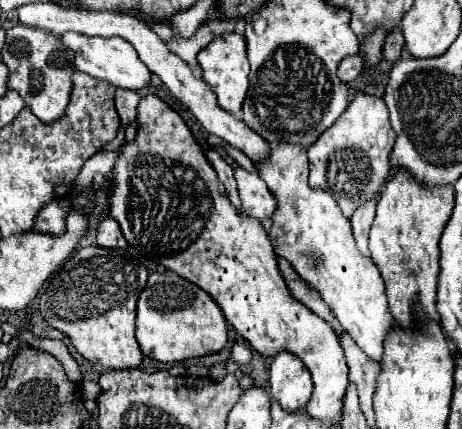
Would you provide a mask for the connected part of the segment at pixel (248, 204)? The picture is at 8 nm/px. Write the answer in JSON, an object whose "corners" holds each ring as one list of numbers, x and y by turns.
{"corners":[[235,169,237,189,241,197,241,209,255,219,269,219,275,213,275,195,267,189,257,173]]}

